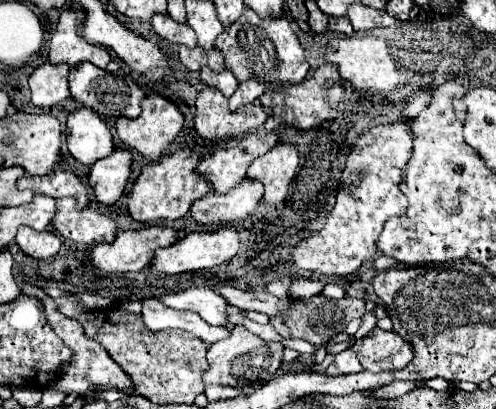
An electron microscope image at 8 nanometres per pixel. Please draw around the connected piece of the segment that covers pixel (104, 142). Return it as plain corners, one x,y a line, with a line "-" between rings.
85,106
67,116
65,138
69,152
87,166
93,166
97,160
115,150
111,130
105,120
101,120
95,110

